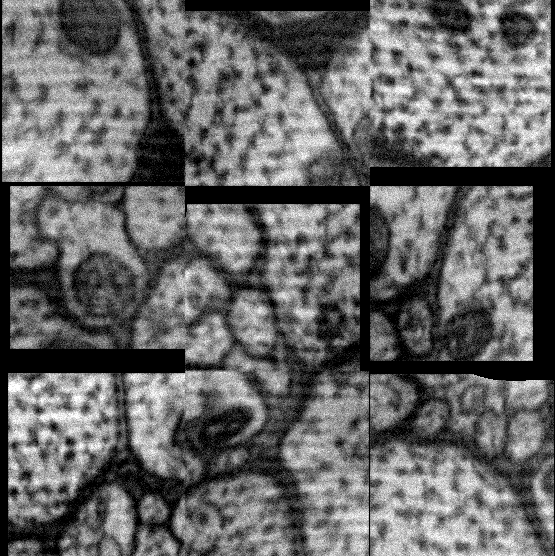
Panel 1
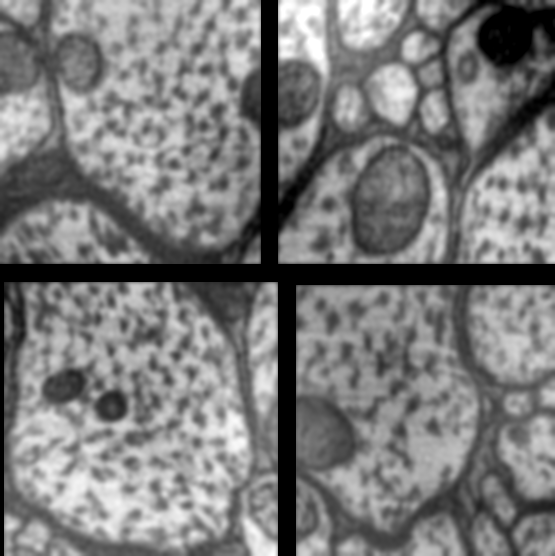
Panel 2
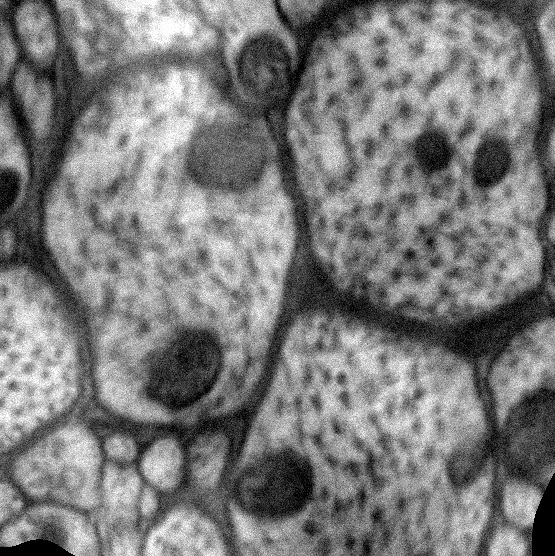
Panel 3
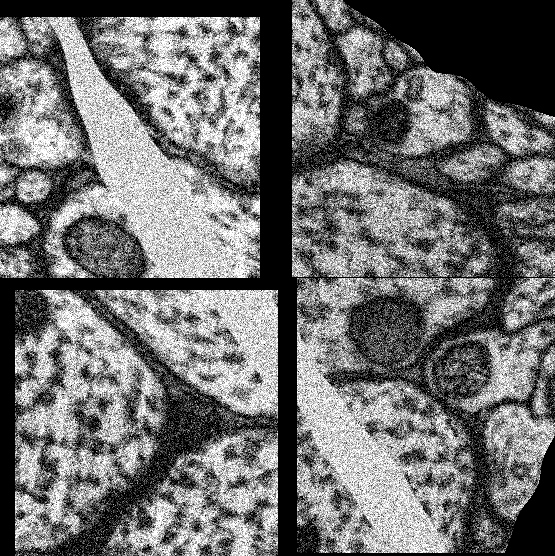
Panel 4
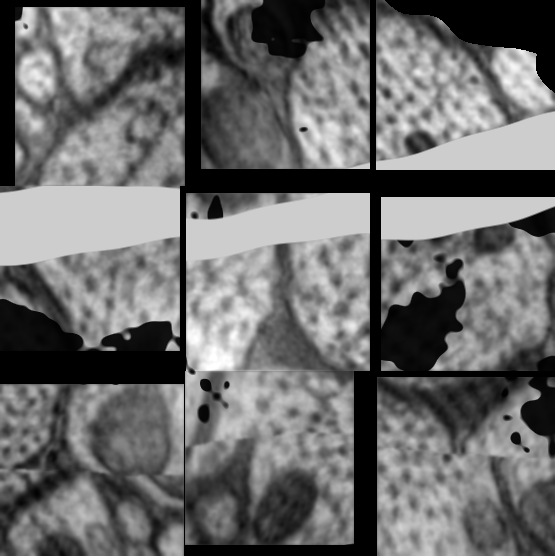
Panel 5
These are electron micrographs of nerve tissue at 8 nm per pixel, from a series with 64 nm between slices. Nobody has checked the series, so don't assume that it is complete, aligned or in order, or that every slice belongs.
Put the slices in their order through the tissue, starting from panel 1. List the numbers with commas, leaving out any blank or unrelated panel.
1, 3, 4, 5, 2

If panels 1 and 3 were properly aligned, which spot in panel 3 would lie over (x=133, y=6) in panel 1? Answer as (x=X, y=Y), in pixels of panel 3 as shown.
(x=282, y=144)

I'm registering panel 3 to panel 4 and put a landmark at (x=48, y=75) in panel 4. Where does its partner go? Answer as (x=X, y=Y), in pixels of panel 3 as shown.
(x=18, y=460)

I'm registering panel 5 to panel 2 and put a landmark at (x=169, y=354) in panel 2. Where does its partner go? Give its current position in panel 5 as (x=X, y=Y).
(x=363, y=293)

